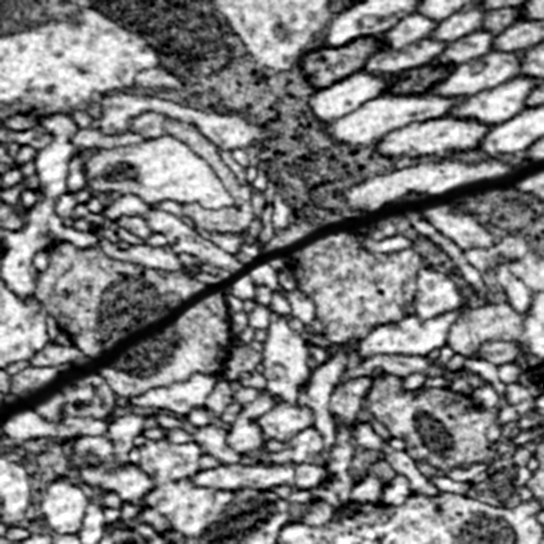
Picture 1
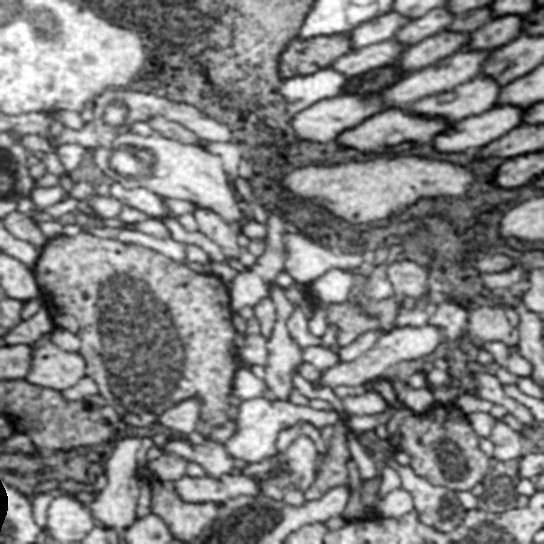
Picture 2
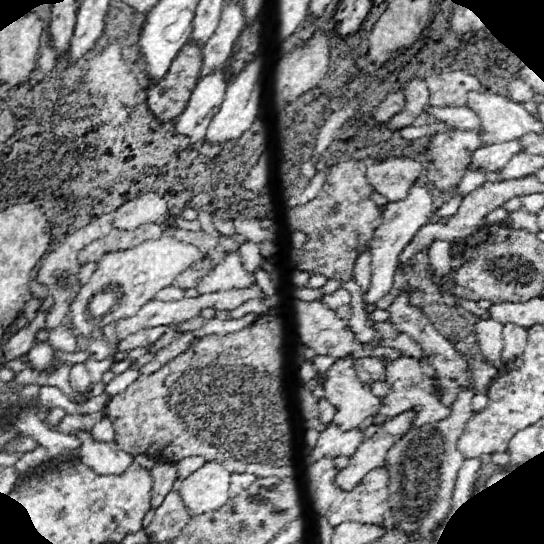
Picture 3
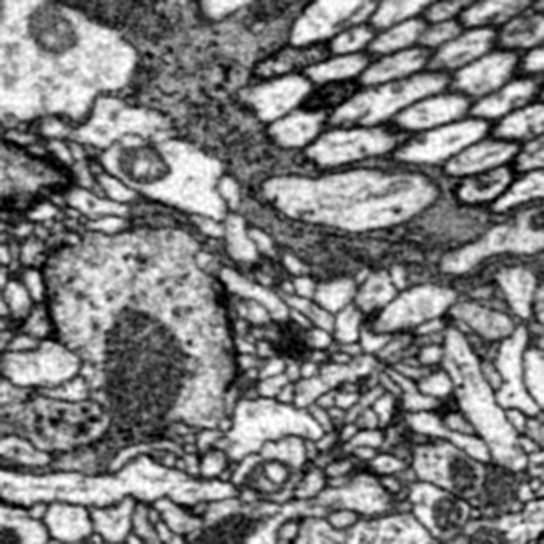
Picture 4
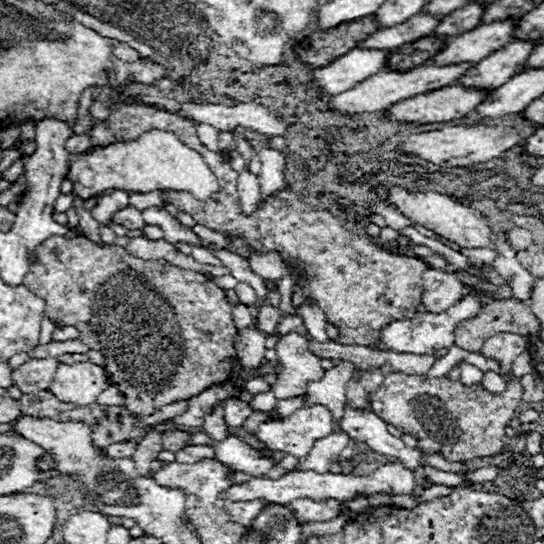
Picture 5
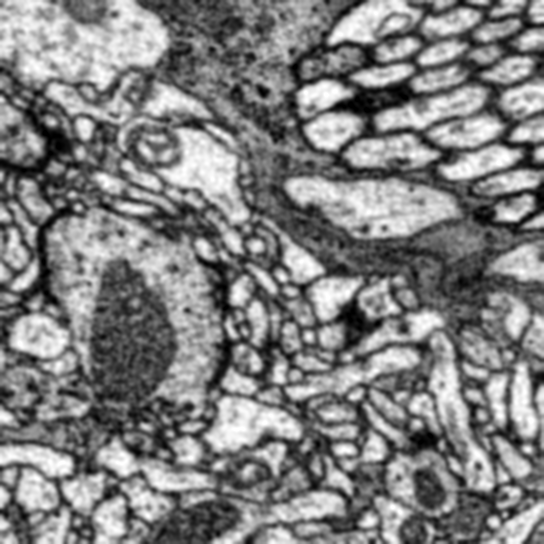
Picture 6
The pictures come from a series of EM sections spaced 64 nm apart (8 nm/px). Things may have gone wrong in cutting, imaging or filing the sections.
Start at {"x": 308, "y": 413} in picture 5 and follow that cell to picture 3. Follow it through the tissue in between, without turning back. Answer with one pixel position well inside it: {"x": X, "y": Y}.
{"x": 369, "y": 369}

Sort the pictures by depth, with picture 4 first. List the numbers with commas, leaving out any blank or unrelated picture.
4, 6, 2, 3, 1, 5

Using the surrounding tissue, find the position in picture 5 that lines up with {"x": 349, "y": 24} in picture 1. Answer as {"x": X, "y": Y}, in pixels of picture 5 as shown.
{"x": 329, "y": 10}

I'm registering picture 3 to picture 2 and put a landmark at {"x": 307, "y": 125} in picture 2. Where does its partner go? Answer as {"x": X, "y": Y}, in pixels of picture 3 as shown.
{"x": 214, "y": 145}

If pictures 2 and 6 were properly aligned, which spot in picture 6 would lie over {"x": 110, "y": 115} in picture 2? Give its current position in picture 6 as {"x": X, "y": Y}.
{"x": 133, "y": 95}

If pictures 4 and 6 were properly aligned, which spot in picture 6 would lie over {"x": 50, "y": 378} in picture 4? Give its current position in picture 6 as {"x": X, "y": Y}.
{"x": 38, "y": 347}

